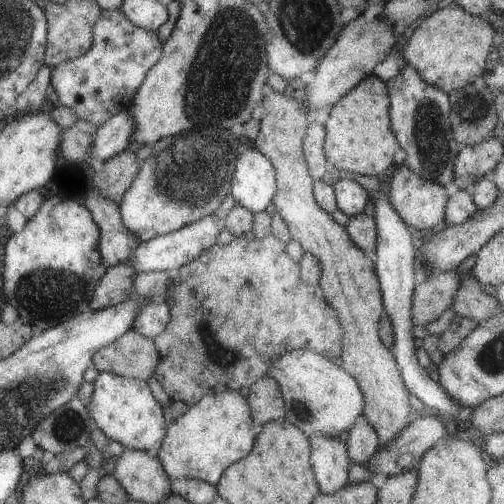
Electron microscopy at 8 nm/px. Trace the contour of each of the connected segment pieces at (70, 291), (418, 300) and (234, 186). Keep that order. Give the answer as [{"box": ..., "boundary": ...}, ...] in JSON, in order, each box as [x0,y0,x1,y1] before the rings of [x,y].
[{"box":[2,190,108,331],"boundary":[[[31,190],[27,193],[24,193],[22,196],[19,196],[12,204],[18,212],[21,212],[25,219],[27,220],[26,226],[21,232],[16,232],[10,236],[5,244],[4,260],[2,260],[2,266],[4,266],[4,272],[2,272],[2,278],[4,284],[2,284],[2,290],[4,302],[12,304],[16,310],[19,312],[19,318],[22,323],[28,323],[32,326],[39,326],[43,331],[53,327],[54,325],[59,325],[60,323],[70,320],[73,316],[79,315],[84,311],[90,310],[89,304],[95,291],[95,288],[98,286],[100,279],[105,275],[105,272],[108,270],[107,266],[102,262],[99,250],[99,230],[98,225],[94,222],[92,214],[84,206],[80,205],[78,202],[70,199],[62,200],[60,196],[50,196],[48,199],[44,199],[39,190]]]},{"box":[412,271,461,326],"boundary":[[[446,271],[419,280],[413,296],[412,318],[416,326],[426,326],[453,306],[461,286],[456,271]]]},{"box":[229,144,277,214],"boundary":[[[246,144],[235,162],[229,194],[254,214],[264,211],[277,189],[274,165],[251,144]]]}]

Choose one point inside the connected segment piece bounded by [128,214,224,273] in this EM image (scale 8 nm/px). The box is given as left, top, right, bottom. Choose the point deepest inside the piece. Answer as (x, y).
(171, 251)

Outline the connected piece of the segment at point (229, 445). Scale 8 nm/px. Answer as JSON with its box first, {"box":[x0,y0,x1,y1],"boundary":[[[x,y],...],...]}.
{"box":[156,391,261,485],"boundary":[[[238,391],[208,393],[168,426],[156,455],[170,479],[196,479],[213,485],[230,464],[252,450],[261,429],[252,418],[247,398]]]}

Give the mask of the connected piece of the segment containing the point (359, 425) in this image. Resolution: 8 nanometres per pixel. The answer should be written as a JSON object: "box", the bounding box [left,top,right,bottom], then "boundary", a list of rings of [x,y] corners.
{"box":[347,415,379,465],"boundary":[[[360,415],[348,429],[347,455],[352,462],[364,465],[378,450],[379,440],[374,427]]]}

